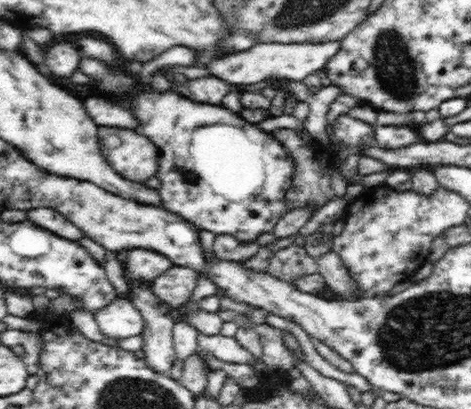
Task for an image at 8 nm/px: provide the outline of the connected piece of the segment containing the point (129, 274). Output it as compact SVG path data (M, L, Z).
M134 248L128 253L124 277L129 282L153 282L172 265L173 262L167 256L147 248Z

